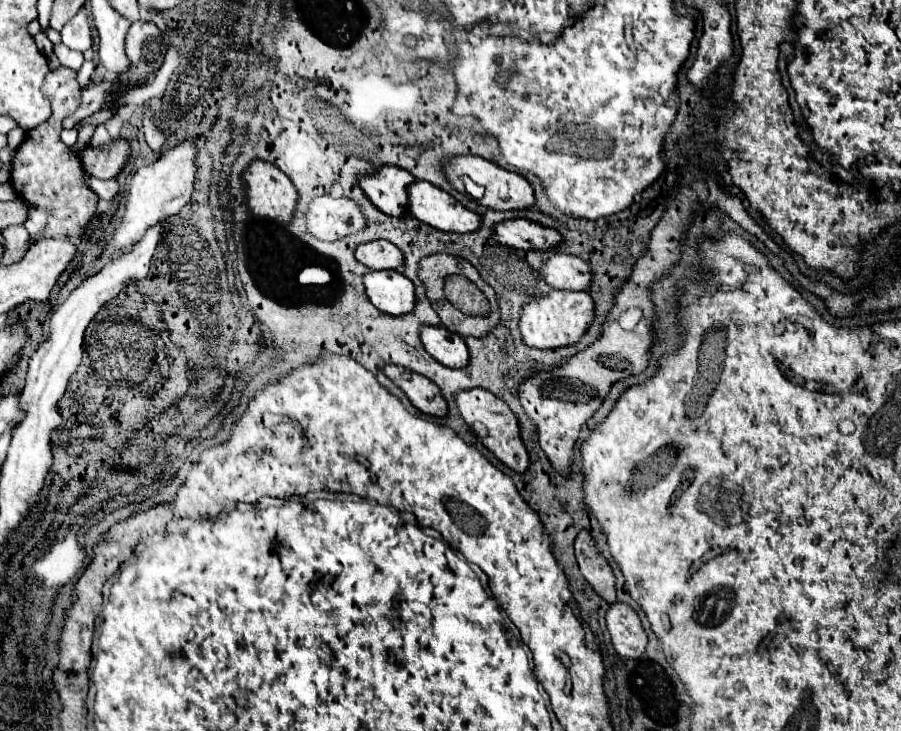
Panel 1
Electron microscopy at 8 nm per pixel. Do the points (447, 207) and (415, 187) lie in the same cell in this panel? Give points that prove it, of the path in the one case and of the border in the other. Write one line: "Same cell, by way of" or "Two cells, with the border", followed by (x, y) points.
Same cell, by way of (428, 196)

